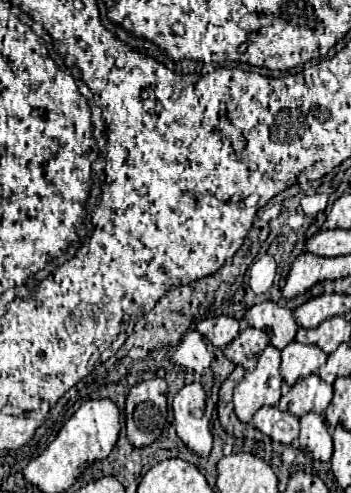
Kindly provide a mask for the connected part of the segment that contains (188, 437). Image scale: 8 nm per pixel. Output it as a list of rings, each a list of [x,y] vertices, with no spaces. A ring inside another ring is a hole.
[[[198,382],[184,386],[172,402],[176,434],[192,452],[200,456],[208,456],[212,450],[212,434],[208,420],[204,418],[204,404],[206,392]]]

